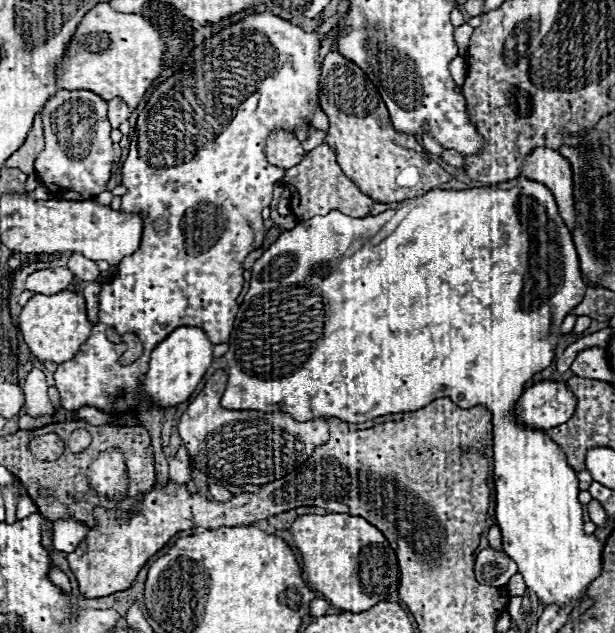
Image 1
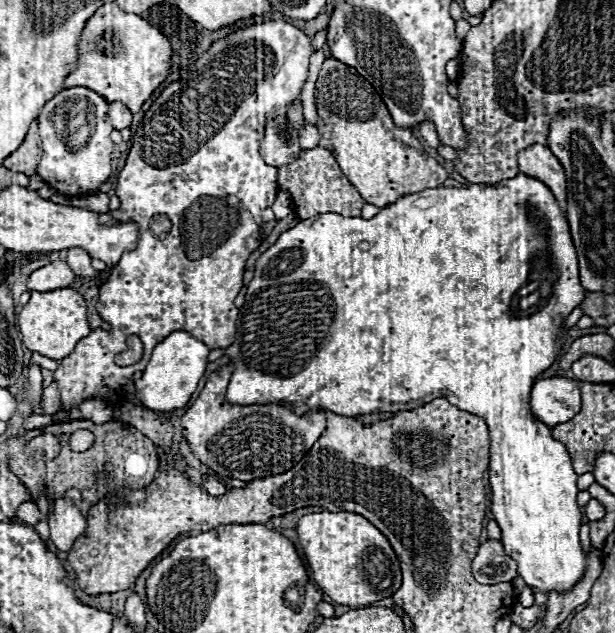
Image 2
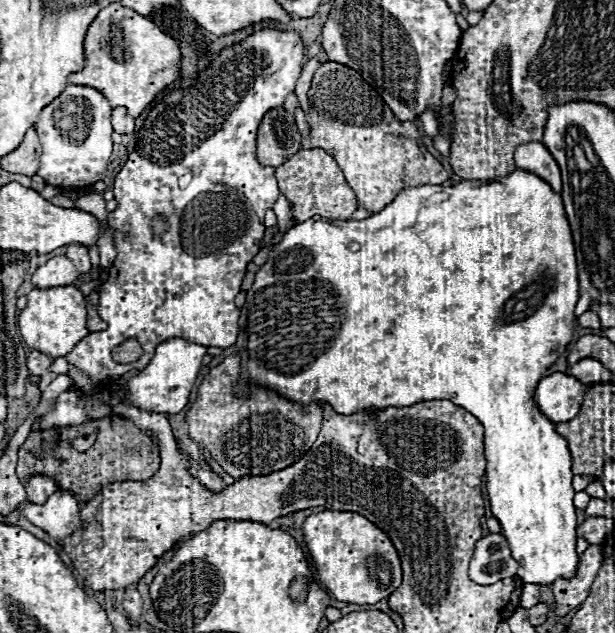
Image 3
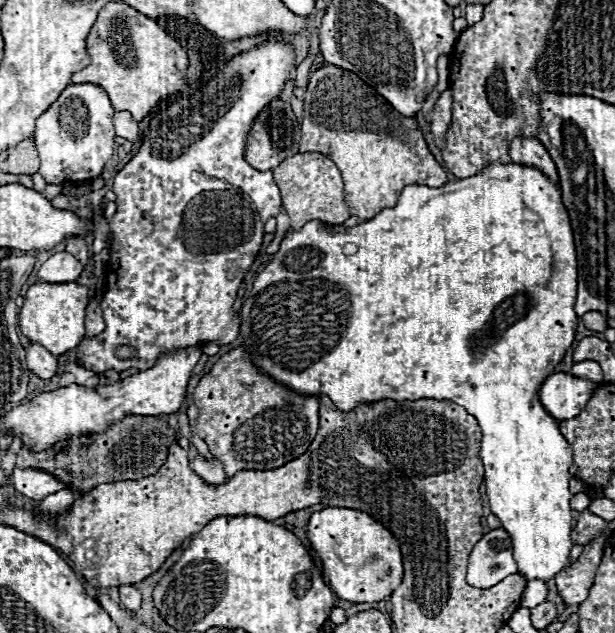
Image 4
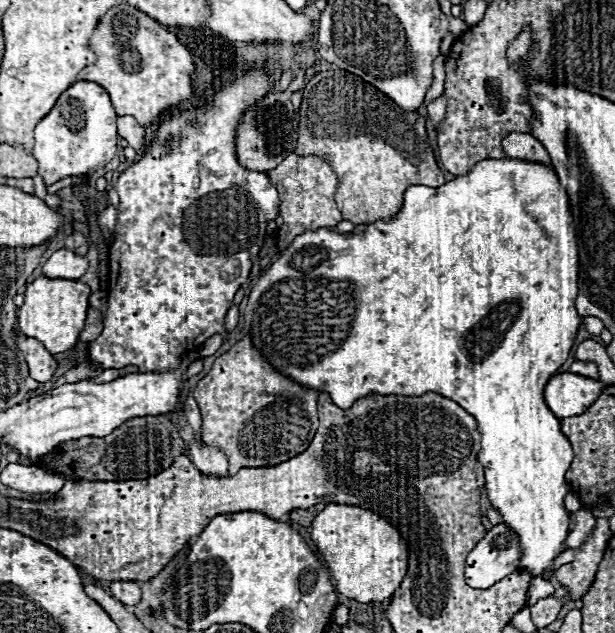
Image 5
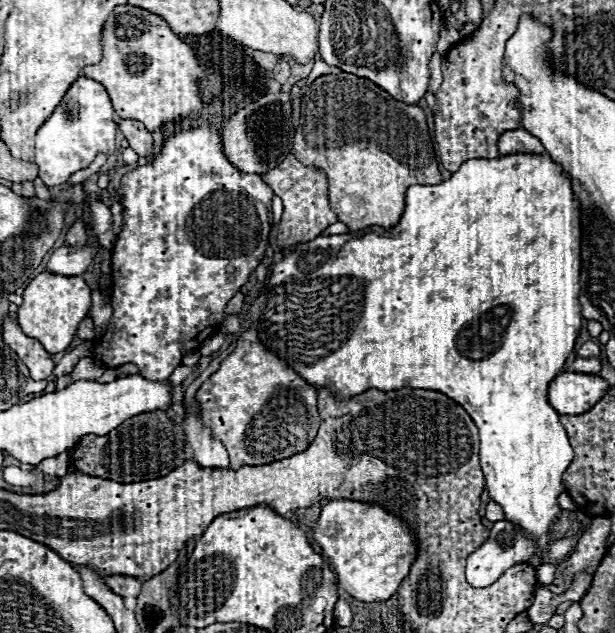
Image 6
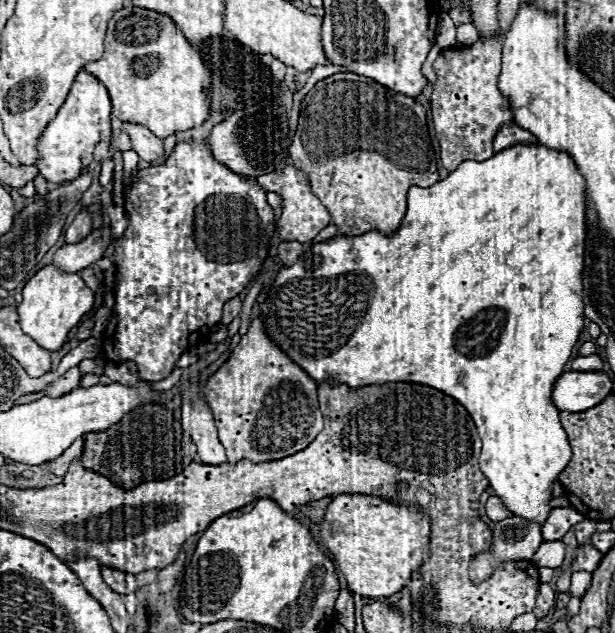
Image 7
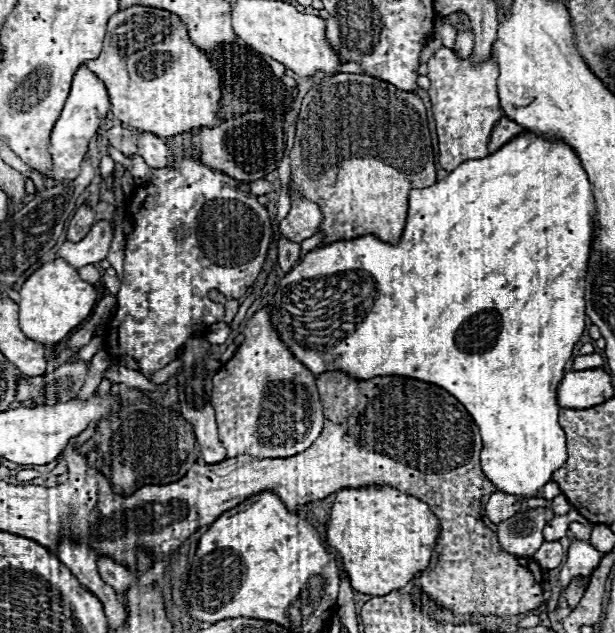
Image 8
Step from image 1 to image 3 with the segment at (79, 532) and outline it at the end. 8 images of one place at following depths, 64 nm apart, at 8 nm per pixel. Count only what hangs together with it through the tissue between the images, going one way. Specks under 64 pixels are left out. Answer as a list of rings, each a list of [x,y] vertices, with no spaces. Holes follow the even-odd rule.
[[[62,490],[54,492],[44,506],[32,502],[26,504],[20,514],[34,526],[44,528],[44,532],[48,532],[58,544],[62,544],[64,538],[72,536],[72,532],[82,528],[76,498]]]

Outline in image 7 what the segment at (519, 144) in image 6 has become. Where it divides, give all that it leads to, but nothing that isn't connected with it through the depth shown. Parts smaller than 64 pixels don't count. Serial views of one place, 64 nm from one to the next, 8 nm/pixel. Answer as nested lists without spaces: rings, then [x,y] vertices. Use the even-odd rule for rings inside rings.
[[[510,124],[510,126],[500,128],[500,132],[496,134],[496,138],[494,138],[494,152],[502,152],[502,150],[512,148],[516,144],[538,144],[538,142],[536,142],[536,138],[528,130],[520,128],[516,124]]]

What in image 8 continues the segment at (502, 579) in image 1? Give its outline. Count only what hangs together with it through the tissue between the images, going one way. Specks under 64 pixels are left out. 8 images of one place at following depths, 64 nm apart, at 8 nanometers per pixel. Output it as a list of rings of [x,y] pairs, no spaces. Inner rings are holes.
[[[560,494],[554,500],[550,500],[548,508],[532,508],[526,512],[516,512],[516,516],[504,520],[504,524],[498,524],[496,536],[500,548],[512,556],[530,558],[544,542],[542,528],[556,514],[566,514],[568,510],[572,510],[572,506],[566,500],[566,496]]]

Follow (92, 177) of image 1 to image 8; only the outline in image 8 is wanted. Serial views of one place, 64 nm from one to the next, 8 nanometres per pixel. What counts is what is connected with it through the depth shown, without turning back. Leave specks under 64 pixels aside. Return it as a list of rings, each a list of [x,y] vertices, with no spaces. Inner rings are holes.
[[[80,66],[78,72],[74,74],[72,90],[62,108],[62,114],[50,132],[48,154],[52,158],[52,168],[46,172],[46,178],[74,180],[78,176],[80,162],[86,158],[88,146],[90,146],[92,138],[96,138],[96,132],[98,132],[100,124],[106,120],[108,110],[110,110],[110,100],[108,100],[106,86],[92,72],[88,72],[86,66]]]

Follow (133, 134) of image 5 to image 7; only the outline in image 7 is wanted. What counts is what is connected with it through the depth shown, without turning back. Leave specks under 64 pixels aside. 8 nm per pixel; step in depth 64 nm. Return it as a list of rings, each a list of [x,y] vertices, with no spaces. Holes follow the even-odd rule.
[[[124,124],[124,130],[132,142],[132,150],[146,162],[154,162],[154,160],[162,160],[164,158],[164,148],[162,148],[162,140],[158,136],[154,136],[148,128],[140,126],[140,124]]]

